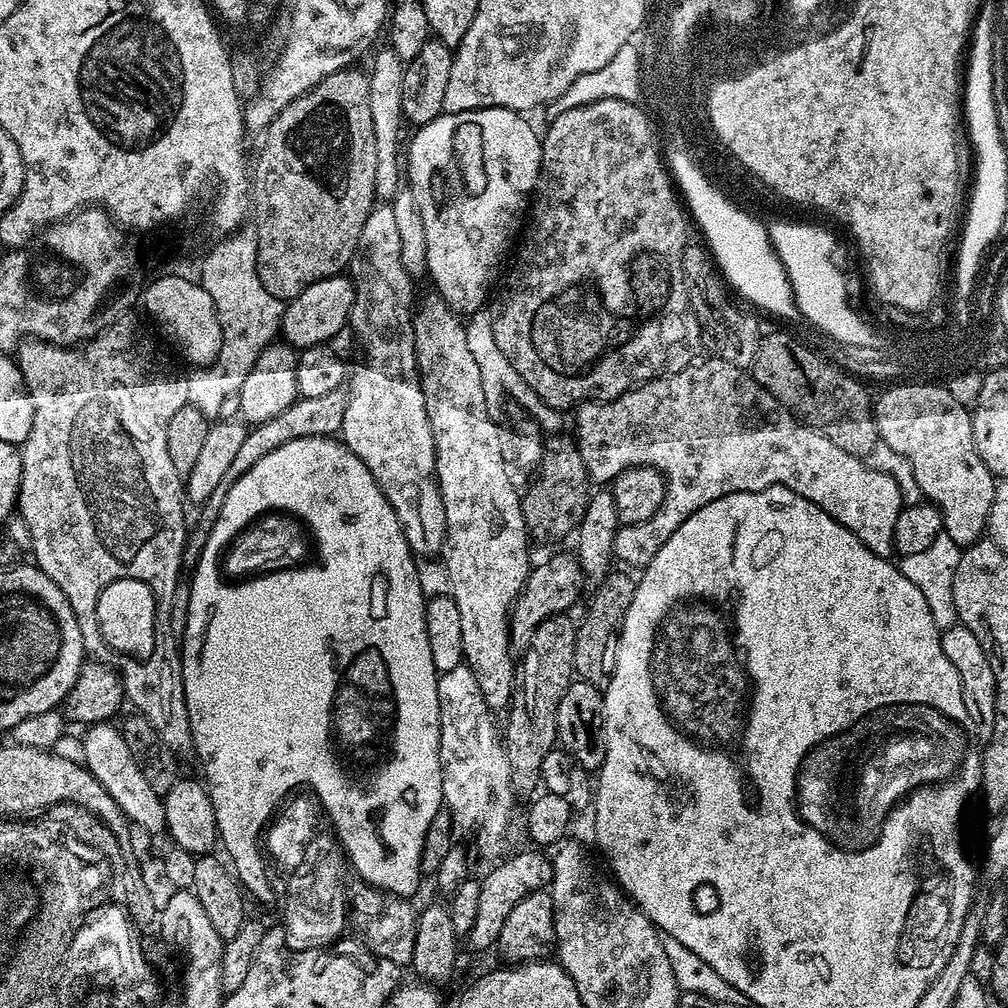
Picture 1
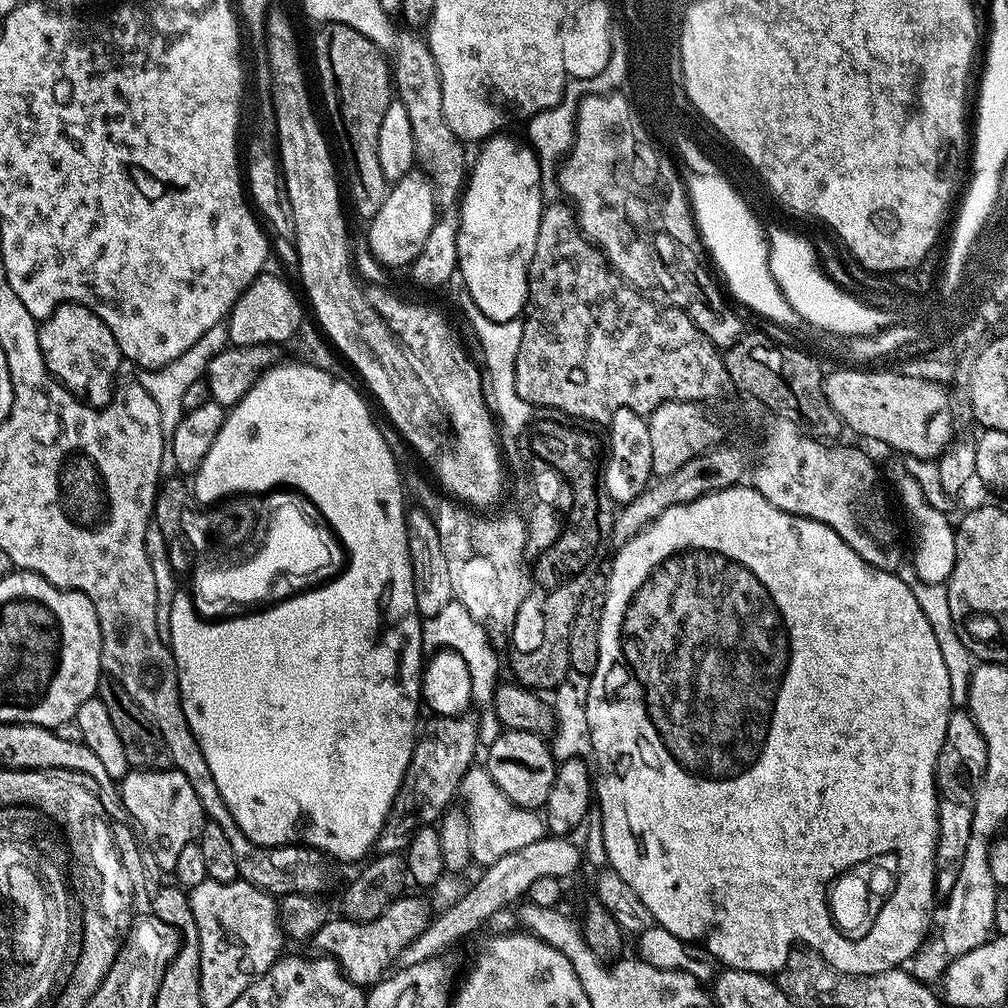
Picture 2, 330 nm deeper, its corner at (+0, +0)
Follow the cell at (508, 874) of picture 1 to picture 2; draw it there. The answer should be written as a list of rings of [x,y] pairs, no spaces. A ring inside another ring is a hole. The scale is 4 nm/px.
[[[404,894],[372,921],[329,918],[322,930],[312,936],[310,944],[311,947],[316,947],[313,949],[317,953],[332,957],[347,980],[361,986],[371,986],[384,979],[393,967],[391,964],[395,965],[406,946],[410,946],[410,942],[414,942],[414,938],[418,938],[418,934],[426,930],[433,915],[433,909],[428,909],[426,901]]]

